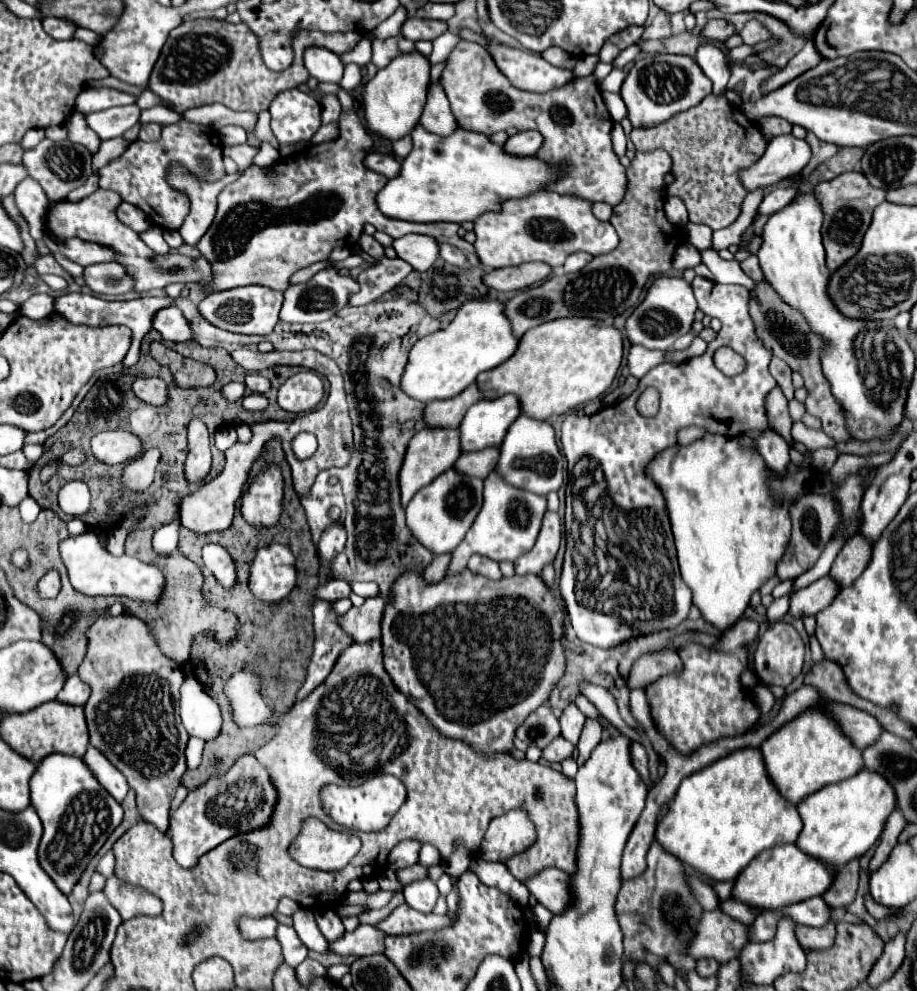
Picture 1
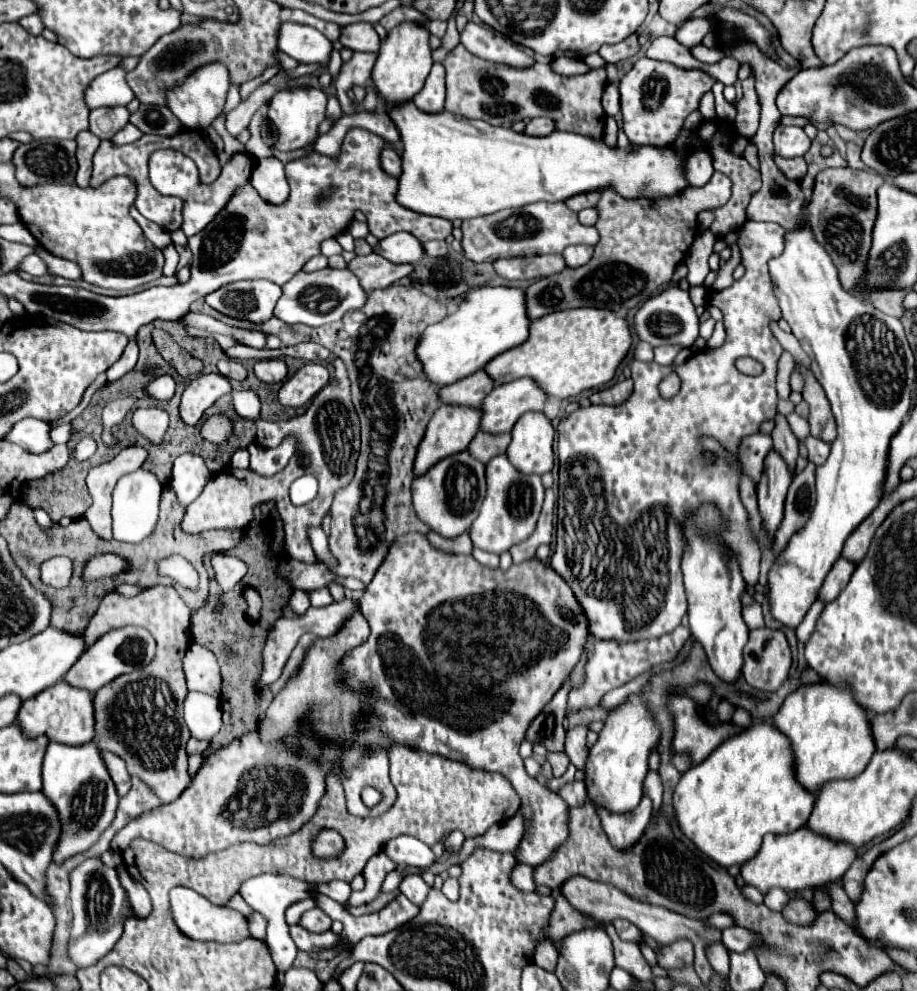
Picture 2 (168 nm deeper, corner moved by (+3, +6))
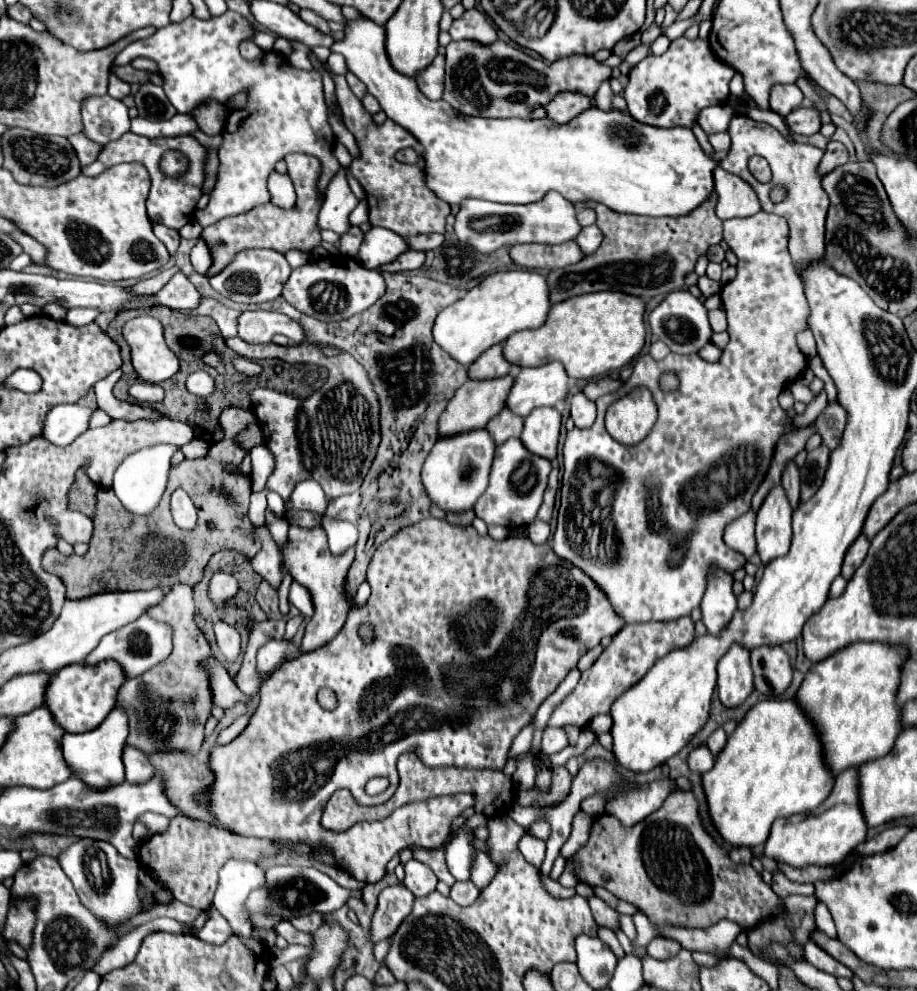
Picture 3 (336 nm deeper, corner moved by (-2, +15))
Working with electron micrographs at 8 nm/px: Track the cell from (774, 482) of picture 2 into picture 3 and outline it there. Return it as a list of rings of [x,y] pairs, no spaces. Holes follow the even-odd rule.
[[[777,486],[769,492],[763,506],[757,512],[757,554],[761,564],[785,556],[791,544],[791,506],[783,492],[783,486]]]

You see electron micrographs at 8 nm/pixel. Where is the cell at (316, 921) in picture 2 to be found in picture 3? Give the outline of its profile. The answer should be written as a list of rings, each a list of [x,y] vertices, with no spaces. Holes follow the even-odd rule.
[[[313,912],[313,914],[307,914],[307,916],[299,916],[295,920],[291,920],[291,924],[295,928],[299,928],[301,932],[307,932],[307,934],[313,934],[321,924],[323,924],[323,916]]]

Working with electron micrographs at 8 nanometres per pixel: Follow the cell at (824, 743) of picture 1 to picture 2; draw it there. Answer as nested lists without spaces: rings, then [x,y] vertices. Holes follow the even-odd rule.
[[[828,681],[800,685],[786,697],[780,711],[772,717],[774,727],[790,739],[796,781],[810,793],[816,793],[822,783],[830,779],[852,779],[860,775],[876,751],[868,717],[850,695],[848,687],[836,687]]]

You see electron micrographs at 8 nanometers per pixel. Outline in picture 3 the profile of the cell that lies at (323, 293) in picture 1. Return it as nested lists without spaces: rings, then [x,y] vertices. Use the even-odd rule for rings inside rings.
[[[341,254],[313,260],[301,268],[295,268],[283,288],[283,296],[291,306],[321,322],[347,320],[373,306],[383,296],[383,292],[385,280],[381,270],[363,268],[357,260]]]

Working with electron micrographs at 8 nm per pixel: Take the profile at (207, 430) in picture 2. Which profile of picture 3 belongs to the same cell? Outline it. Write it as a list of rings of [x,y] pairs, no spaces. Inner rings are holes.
[[[225,408],[223,414],[221,414],[221,426],[225,430],[225,438],[217,444],[213,444],[209,448],[209,454],[207,458],[199,458],[199,460],[183,460],[181,464],[177,466],[171,466],[171,472],[169,472],[169,484],[167,484],[167,490],[159,502],[159,506],[155,508],[155,512],[151,516],[131,516],[117,500],[117,496],[111,492],[111,490],[99,490],[97,494],[97,516],[93,520],[95,524],[95,532],[93,532],[93,540],[89,544],[89,550],[87,554],[83,556],[71,556],[71,558],[65,558],[61,556],[57,550],[47,550],[45,556],[43,556],[43,568],[47,572],[53,572],[57,574],[65,586],[67,586],[67,598],[85,598],[85,596],[91,596],[91,594],[97,594],[97,592],[115,592],[115,590],[153,590],[153,588],[159,588],[159,586],[169,586],[169,584],[175,584],[175,582],[183,582],[183,584],[189,584],[189,586],[195,586],[201,578],[203,578],[203,570],[207,566],[207,562],[211,560],[213,554],[221,552],[221,550],[237,550],[241,552],[247,560],[251,560],[257,552],[259,552],[259,542],[255,542],[251,538],[251,530],[253,530],[253,524],[249,522],[247,518],[247,508],[249,508],[249,494],[251,494],[251,482],[247,478],[241,478],[241,476],[233,476],[233,474],[227,474],[223,470],[225,464],[231,464],[231,466],[239,466],[241,460],[245,458],[247,450],[243,450],[239,444],[237,444],[237,436],[249,428],[251,424],[257,424],[255,422],[255,414],[251,410],[241,410],[241,408]],[[219,484],[219,488],[223,486],[229,488],[229,492],[233,494],[231,498],[235,502],[221,498],[217,494],[209,494],[207,488]],[[177,488],[183,488],[189,498],[193,500],[195,508],[197,508],[197,526],[193,530],[183,530],[179,526],[175,526],[171,514],[169,514],[169,498],[171,494],[177,490]],[[207,522],[213,524],[213,528],[207,528]]]

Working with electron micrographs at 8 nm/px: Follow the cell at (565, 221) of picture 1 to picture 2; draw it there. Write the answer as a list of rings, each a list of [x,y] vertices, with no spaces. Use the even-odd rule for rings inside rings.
[[[530,203],[522,209],[506,209],[494,215],[484,215],[476,219],[466,219],[462,223],[462,249],[464,255],[474,263],[496,261],[502,257],[528,257],[562,253],[568,245],[596,245],[600,241],[598,229],[582,225],[578,215],[570,211],[564,203]]]

